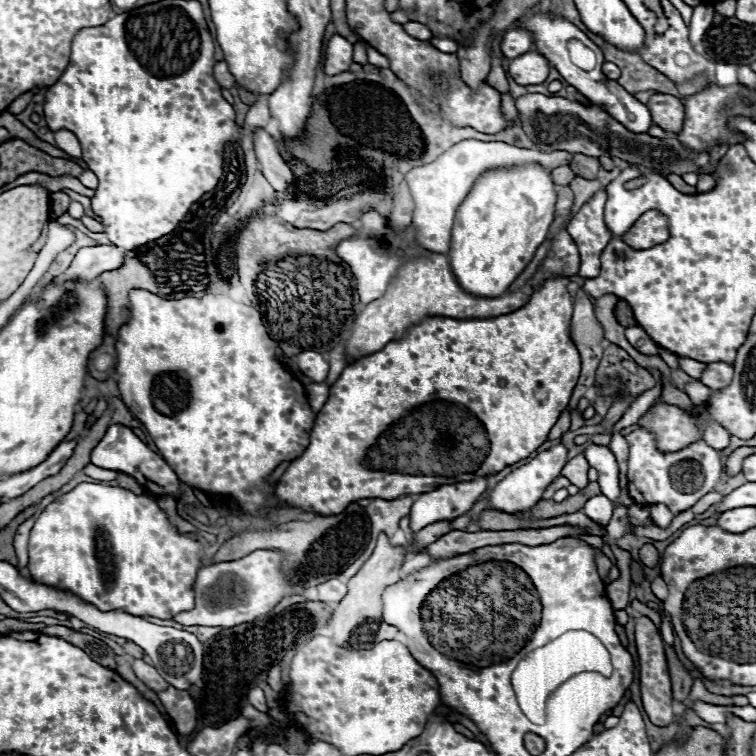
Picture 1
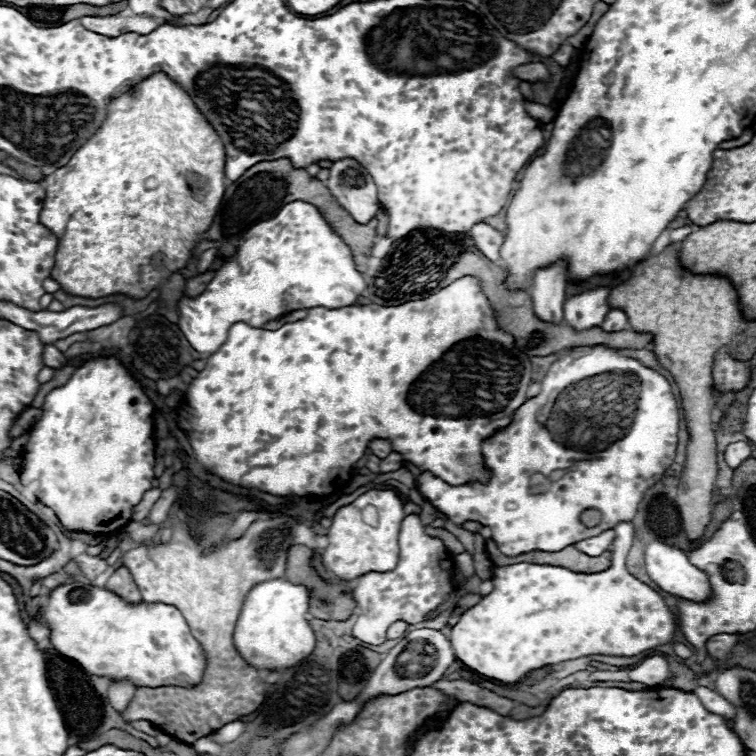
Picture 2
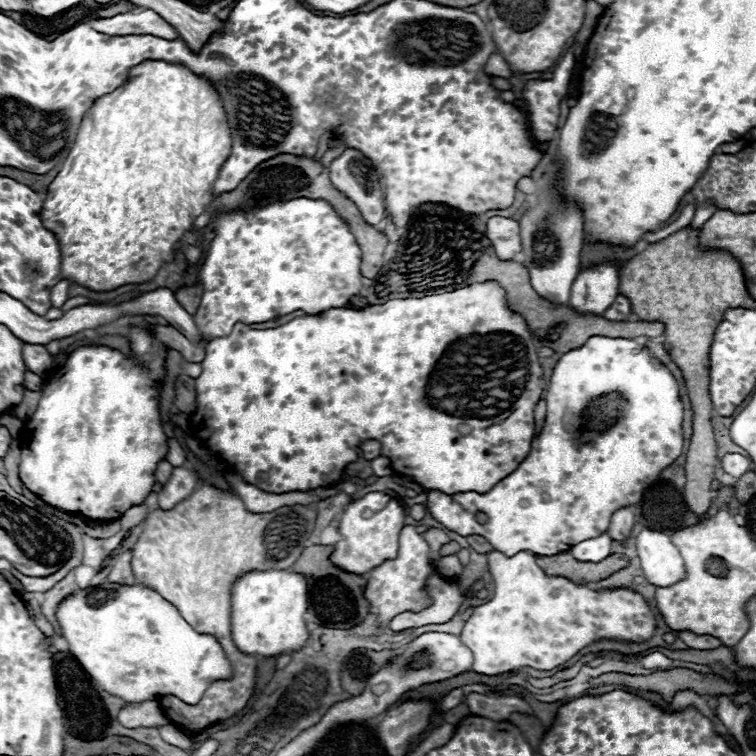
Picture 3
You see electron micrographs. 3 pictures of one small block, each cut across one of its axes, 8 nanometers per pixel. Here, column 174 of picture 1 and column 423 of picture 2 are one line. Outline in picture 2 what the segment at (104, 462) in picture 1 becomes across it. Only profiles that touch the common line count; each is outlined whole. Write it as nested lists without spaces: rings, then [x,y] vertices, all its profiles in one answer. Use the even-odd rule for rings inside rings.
[[[600,344],[568,348],[550,366],[540,384],[542,392],[548,394],[548,400],[536,416],[536,432],[530,436],[530,448],[520,452],[510,446],[508,452],[504,430],[482,442],[484,462],[492,470],[492,480],[488,484],[472,482],[464,486],[448,486],[430,472],[424,472],[418,478],[420,494],[428,498],[438,512],[456,526],[462,526],[466,520],[490,526],[492,540],[506,556],[518,556],[522,552],[532,552],[534,548],[542,548],[542,552],[558,552],[558,548],[598,536],[604,530],[614,528],[618,522],[632,520],[644,492],[664,476],[678,448],[680,412],[670,382],[640,360],[622,356],[622,350]],[[552,472],[560,472],[562,476],[554,482],[548,478]],[[590,508],[600,510],[602,514],[602,522],[594,528],[586,528],[580,522],[582,512]]]

